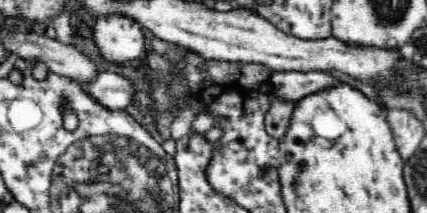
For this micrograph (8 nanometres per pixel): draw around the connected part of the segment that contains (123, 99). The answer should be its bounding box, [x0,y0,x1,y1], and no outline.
[82,72,136,110]

